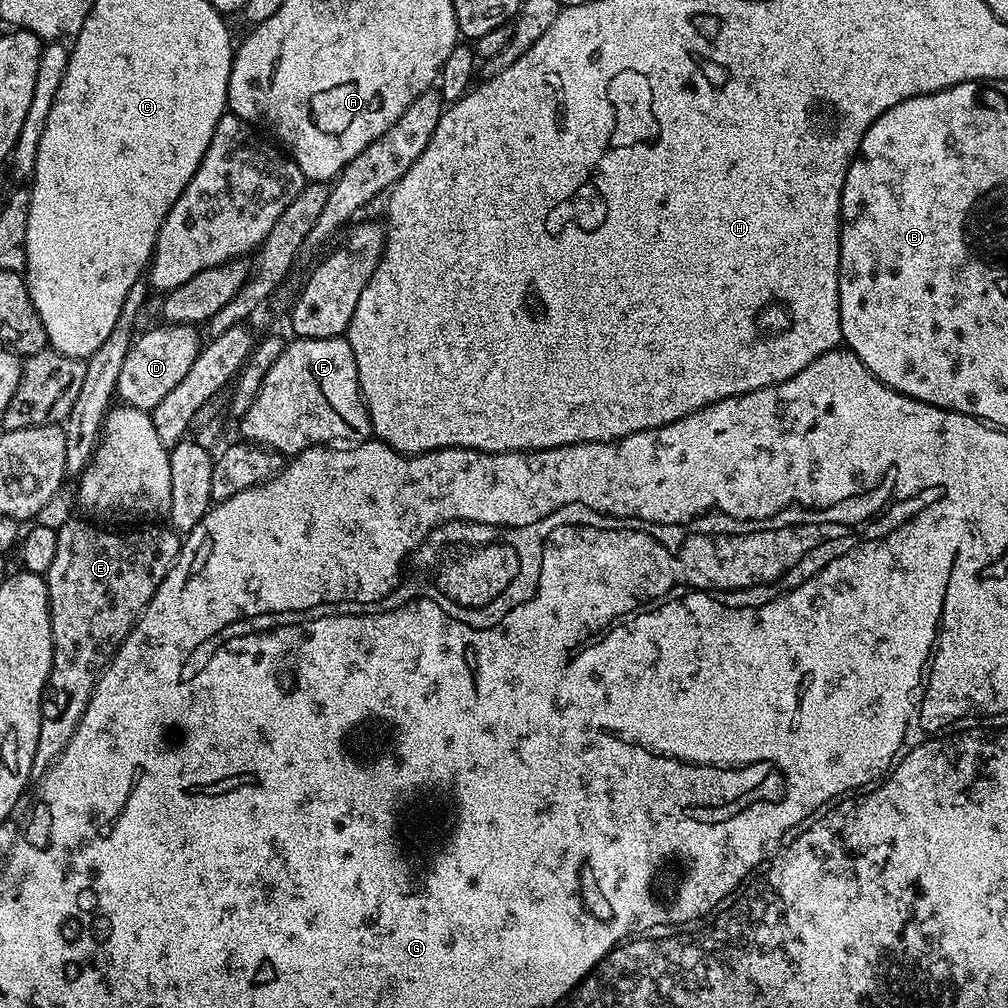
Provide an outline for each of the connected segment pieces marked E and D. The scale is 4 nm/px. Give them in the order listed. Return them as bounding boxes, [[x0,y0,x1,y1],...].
[[32,519,182,778],[117,322,202,413]]

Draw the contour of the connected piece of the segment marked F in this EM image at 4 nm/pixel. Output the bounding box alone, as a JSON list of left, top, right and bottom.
[239,336,373,458]

